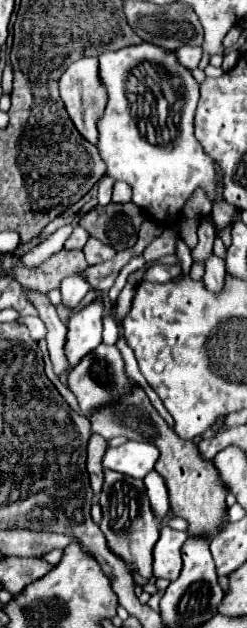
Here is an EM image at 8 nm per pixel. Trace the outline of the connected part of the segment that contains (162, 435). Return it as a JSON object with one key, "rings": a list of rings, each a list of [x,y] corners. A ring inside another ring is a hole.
{"rings":[[[133,387],[133,393],[123,403],[117,403],[117,407],[95,411],[89,417],[89,421],[91,421],[93,433],[99,433],[105,439],[111,439],[117,435],[123,435],[127,439],[145,439],[145,441],[151,441],[161,451],[155,471],[165,479],[165,485],[169,489],[171,513],[189,523],[187,527],[189,537],[193,535],[213,537],[225,529],[225,525],[229,523],[227,505],[225,505],[227,491],[219,479],[217,469],[213,467],[213,461],[201,459],[197,445],[193,441],[183,441],[181,437],[175,435],[175,431],[163,421],[163,417],[151,405],[151,401],[147,399],[141,387]]]}

